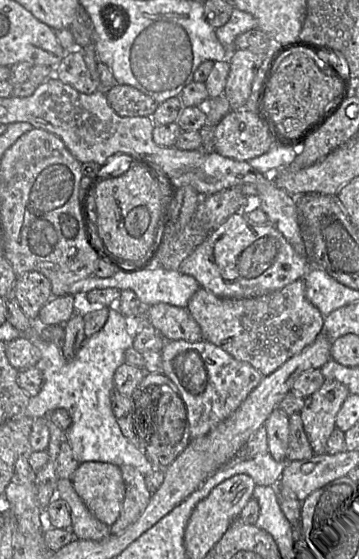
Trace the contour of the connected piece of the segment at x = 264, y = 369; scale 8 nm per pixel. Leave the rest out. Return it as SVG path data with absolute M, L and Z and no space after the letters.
M303 278L270 293L245 298L222 298L200 287L186 309L200 326L204 340L249 363L262 376L269 375L310 345L323 329L324 317L307 300Z

